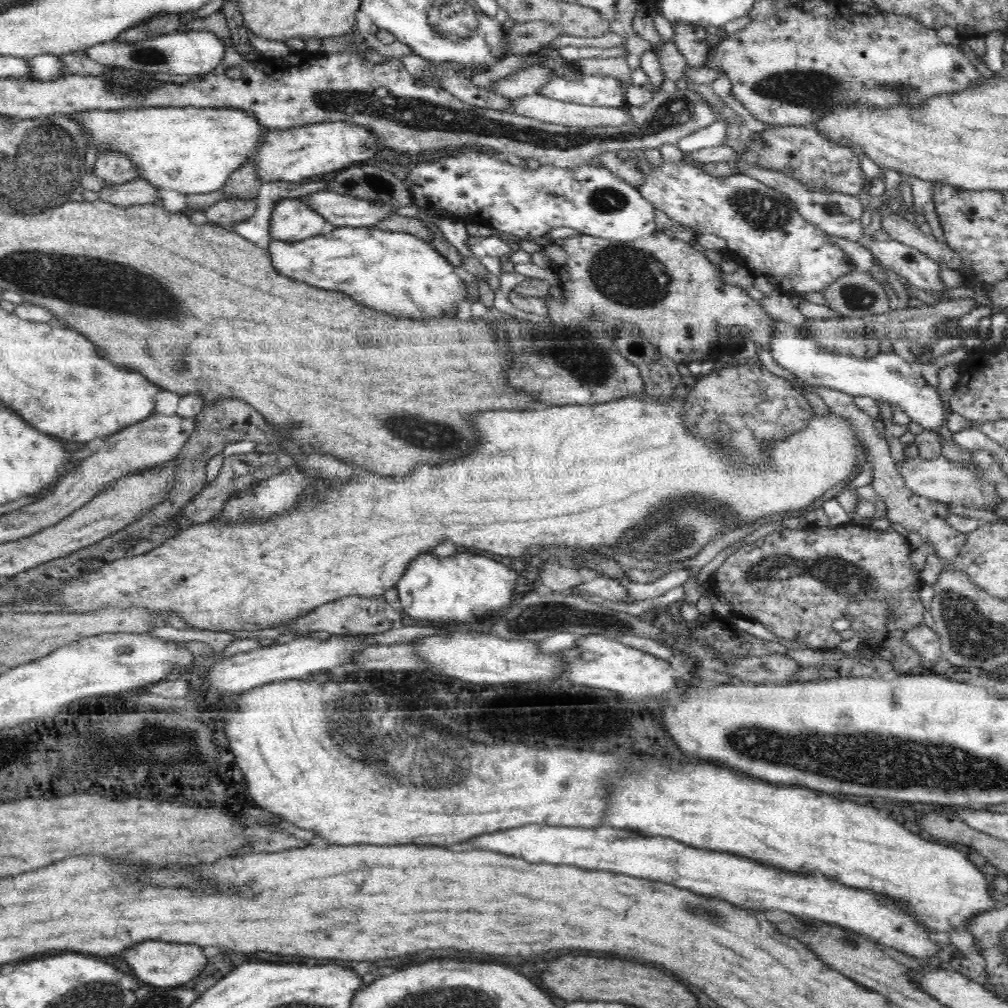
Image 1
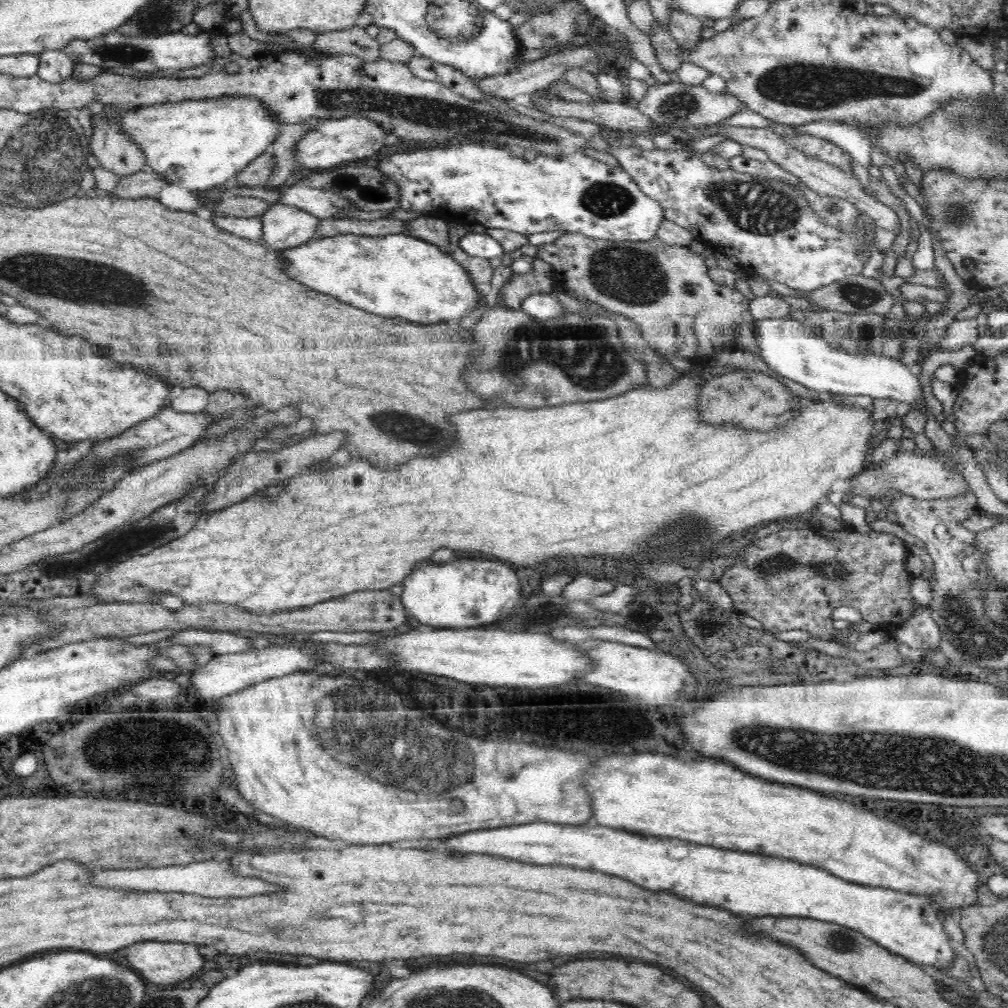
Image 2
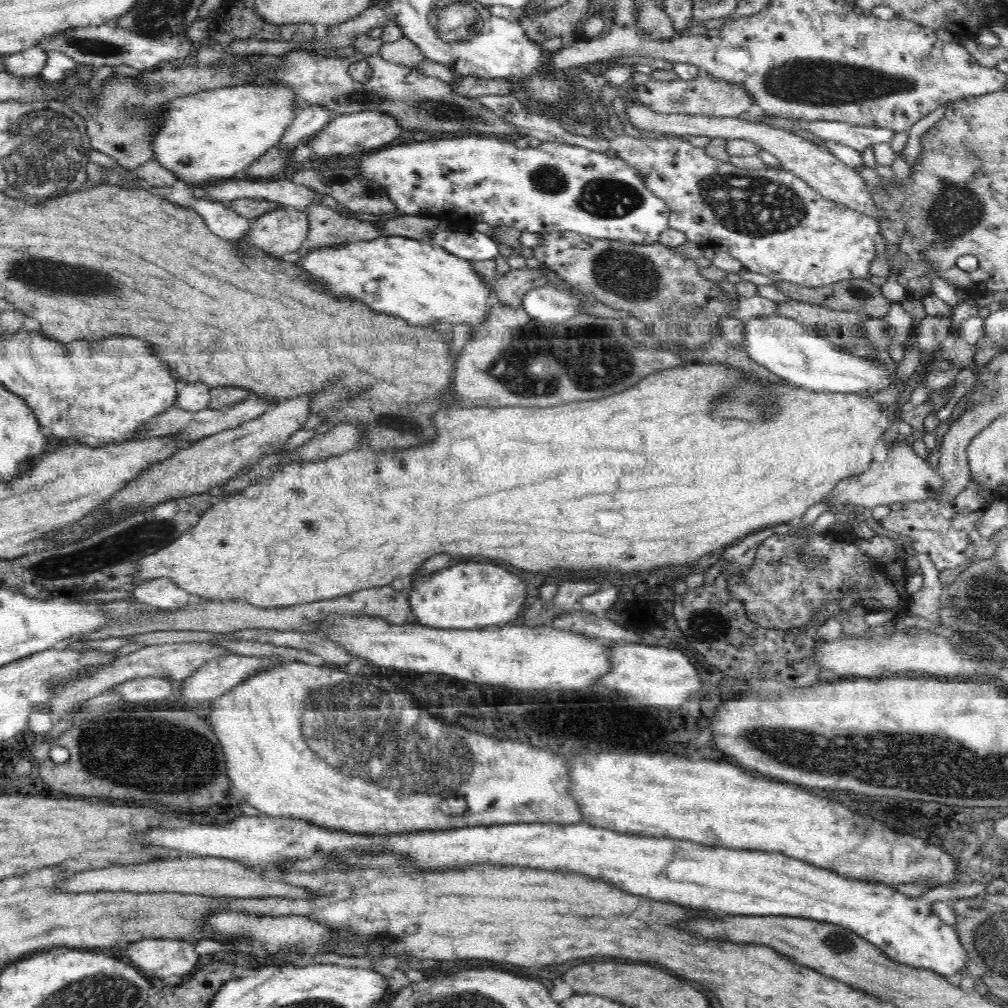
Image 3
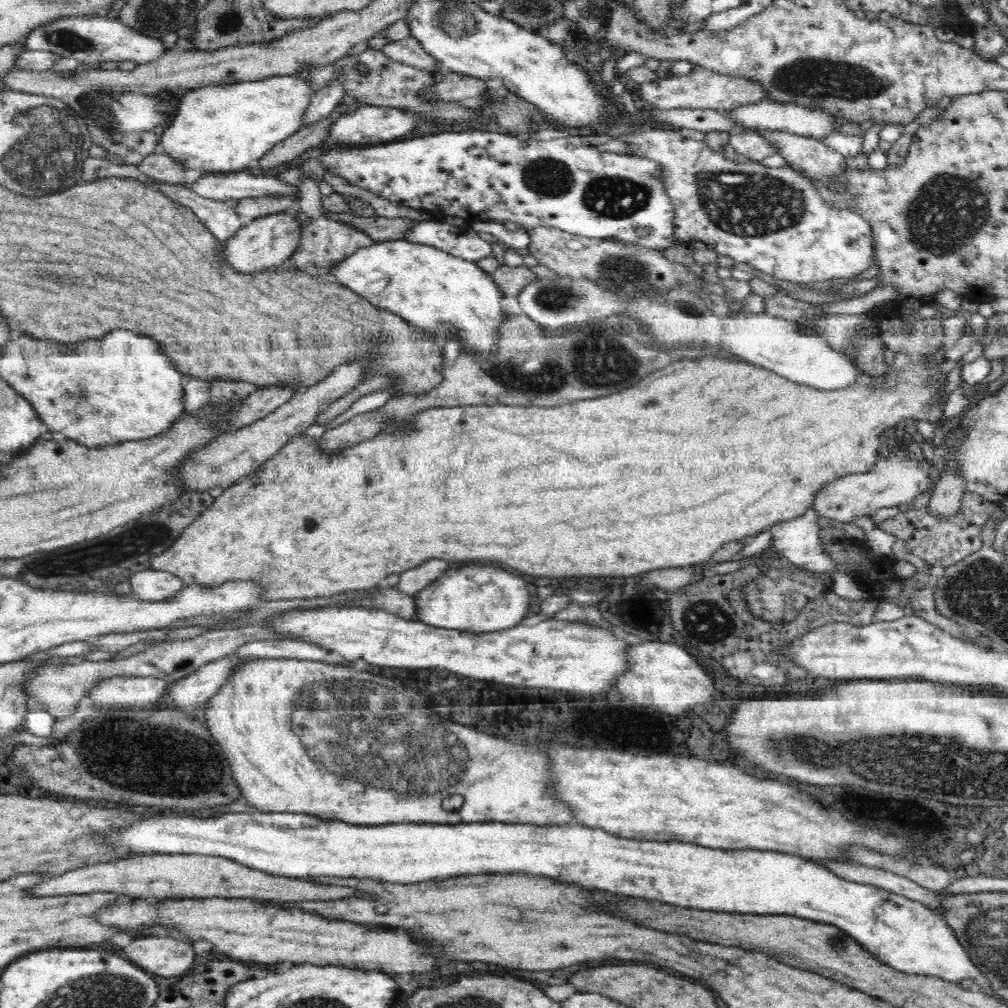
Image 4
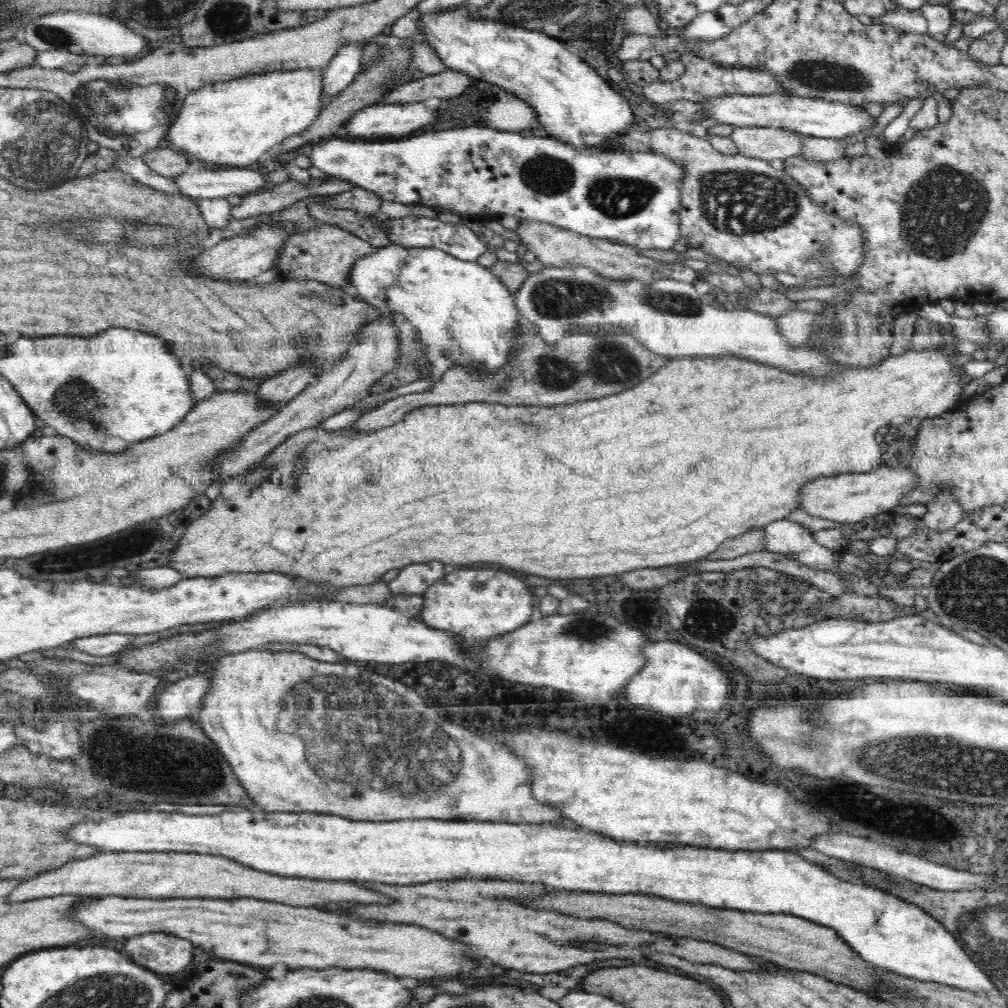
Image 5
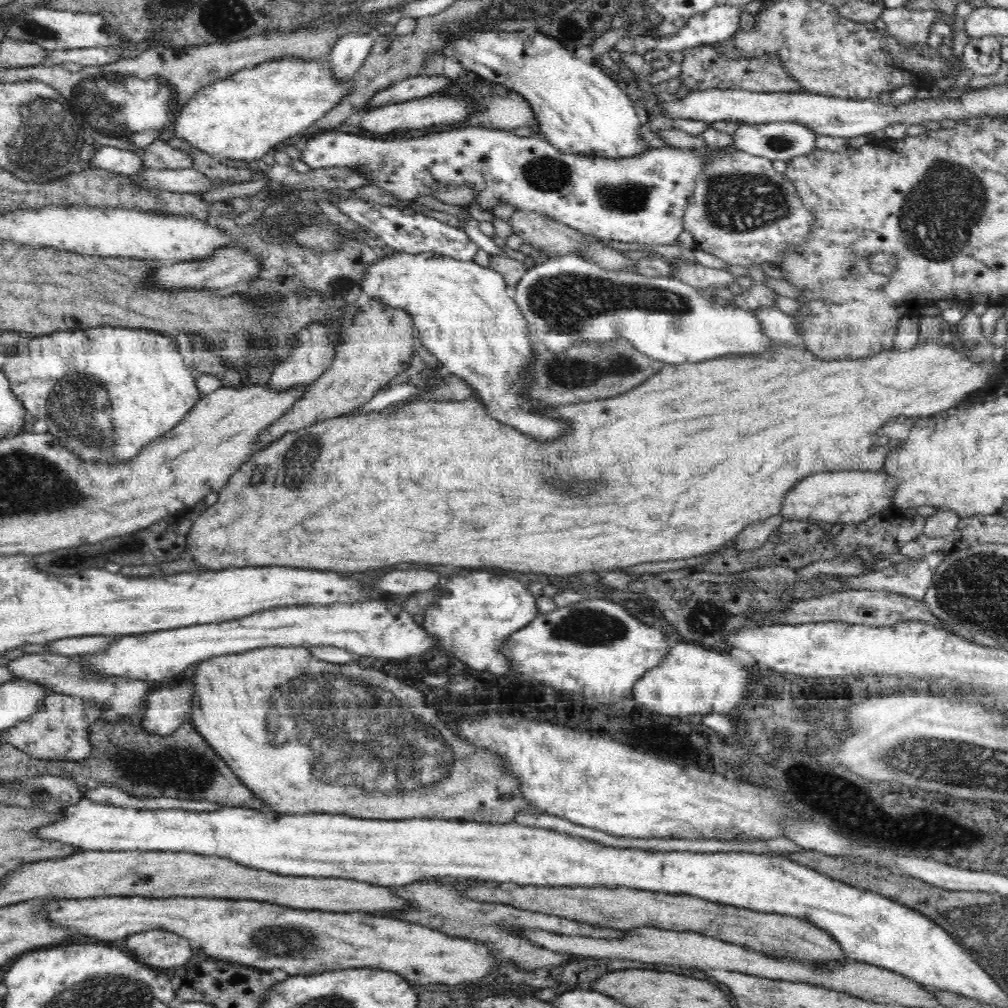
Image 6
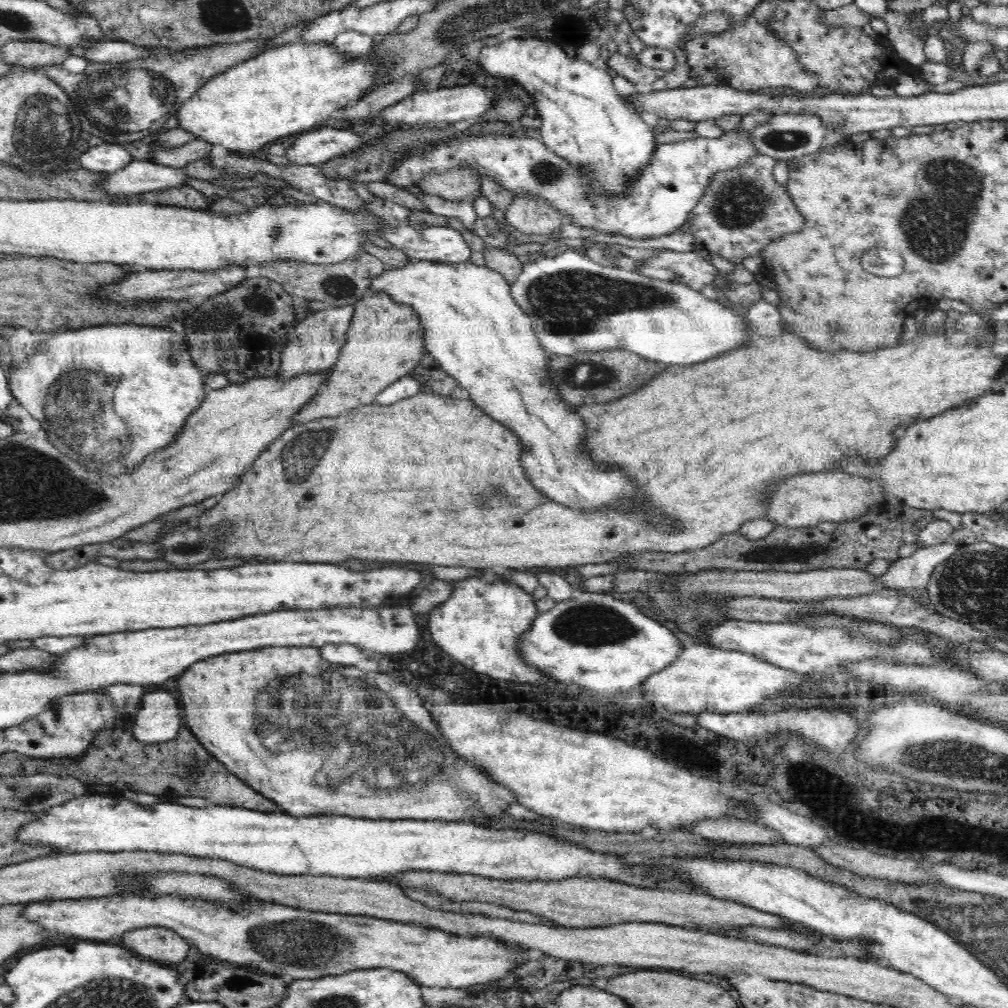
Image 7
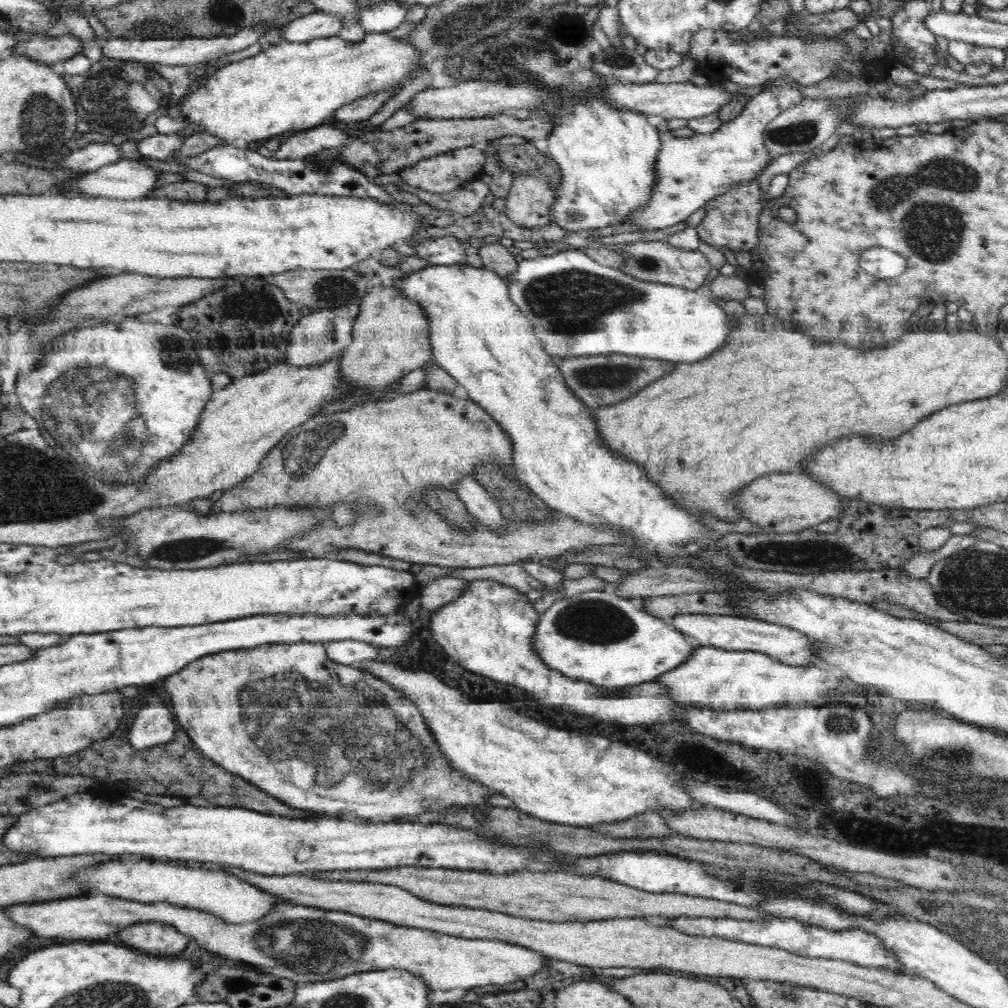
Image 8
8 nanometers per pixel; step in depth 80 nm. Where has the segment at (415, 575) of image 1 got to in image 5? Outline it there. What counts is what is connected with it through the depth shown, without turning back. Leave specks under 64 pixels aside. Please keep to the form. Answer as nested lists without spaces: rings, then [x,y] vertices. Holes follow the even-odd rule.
[[[460,568],[433,582],[422,596],[418,615],[421,622],[432,629],[450,630],[460,635],[464,639],[464,645],[470,647],[472,655],[482,641],[517,630],[529,623],[532,608],[536,605],[534,595],[520,578],[494,568]]]

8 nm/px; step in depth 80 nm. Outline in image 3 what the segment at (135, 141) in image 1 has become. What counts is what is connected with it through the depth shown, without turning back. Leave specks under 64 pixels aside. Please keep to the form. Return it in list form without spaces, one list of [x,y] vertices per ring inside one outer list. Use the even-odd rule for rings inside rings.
[[[212,88],[211,91],[200,91],[170,102],[170,108],[162,120],[162,128],[151,145],[152,160],[185,184],[206,184],[222,178],[232,179],[234,174],[242,175],[254,160],[277,146],[278,140],[288,130],[294,118],[292,110],[288,110],[288,94],[284,94],[284,90],[268,90],[268,94],[264,94],[264,90]]]

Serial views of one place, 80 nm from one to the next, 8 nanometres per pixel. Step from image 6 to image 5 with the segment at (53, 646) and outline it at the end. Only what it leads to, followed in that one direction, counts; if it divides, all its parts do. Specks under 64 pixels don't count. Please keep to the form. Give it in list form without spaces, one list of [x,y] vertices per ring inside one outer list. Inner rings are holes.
[[[110,633],[75,638],[64,645],[69,646],[71,650],[86,652],[92,656],[110,656],[121,651],[126,645],[130,645],[134,639],[134,634]]]

